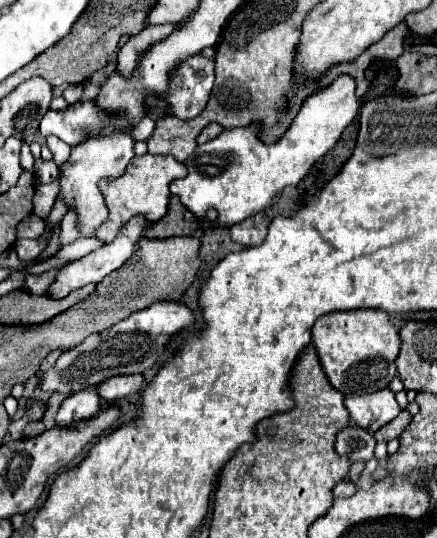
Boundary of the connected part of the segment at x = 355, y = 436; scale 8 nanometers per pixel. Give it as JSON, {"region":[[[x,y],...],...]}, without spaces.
{"region":[[[347,426],[337,432],[335,452],[339,456],[349,456],[351,462],[367,462],[373,458],[375,444],[377,442],[371,432],[357,426]]]}

